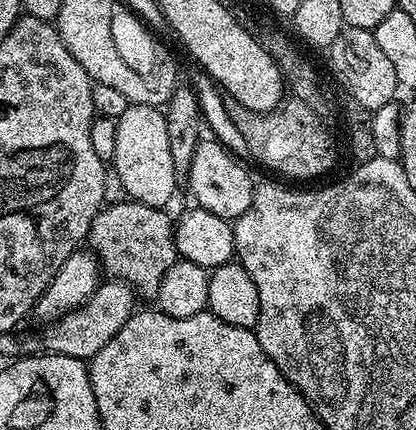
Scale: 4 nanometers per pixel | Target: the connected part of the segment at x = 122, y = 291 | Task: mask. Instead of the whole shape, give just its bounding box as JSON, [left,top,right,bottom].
[42,279,137,362]

